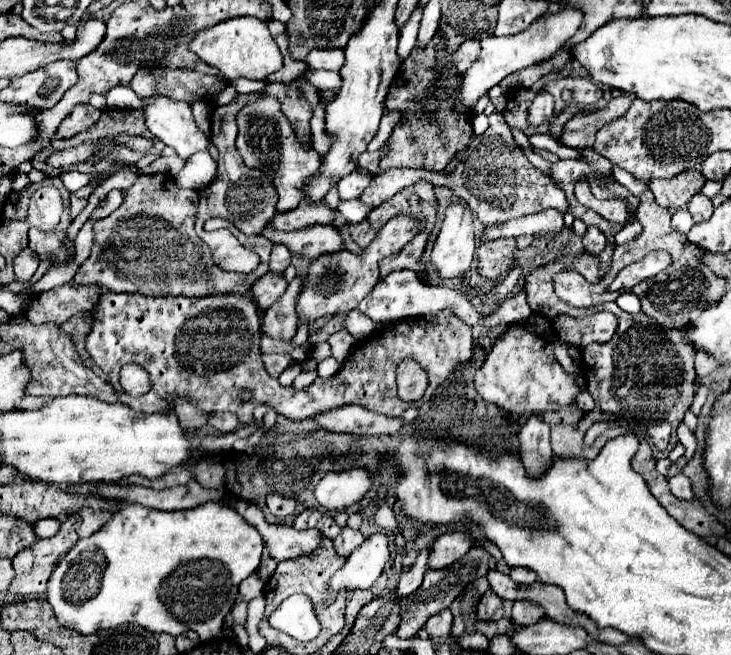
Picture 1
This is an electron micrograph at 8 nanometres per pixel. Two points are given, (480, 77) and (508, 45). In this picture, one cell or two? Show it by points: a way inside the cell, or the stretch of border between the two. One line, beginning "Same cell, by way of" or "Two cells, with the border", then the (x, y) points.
Same cell, by way of (496, 61)

